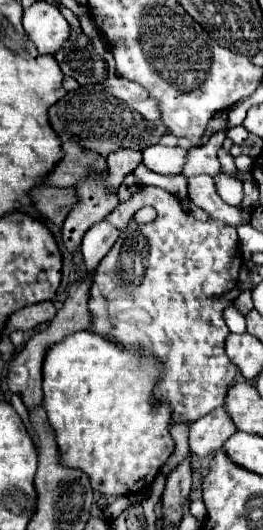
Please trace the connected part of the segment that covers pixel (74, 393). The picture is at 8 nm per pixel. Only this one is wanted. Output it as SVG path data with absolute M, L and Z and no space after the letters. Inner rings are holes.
M89 329L67 335L57 347L49 349L43 367L43 405L57 435L61 461L87 473L91 487L103 495L135 495L151 487L159 469L173 453L175 443L169 435L171 405L157 401L153 391L165 373L161 359L143 349L121 347Z

